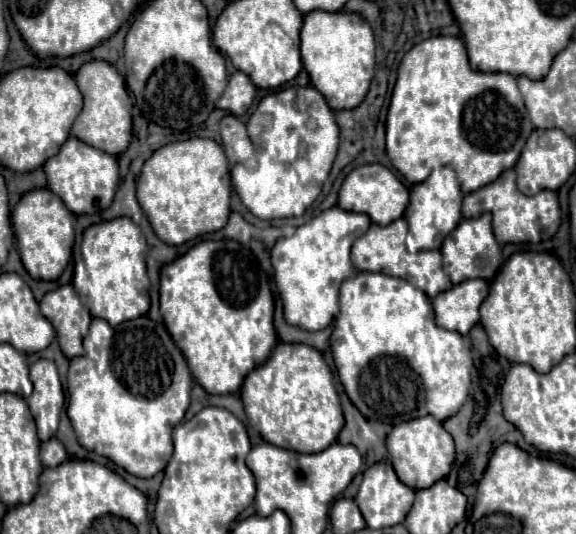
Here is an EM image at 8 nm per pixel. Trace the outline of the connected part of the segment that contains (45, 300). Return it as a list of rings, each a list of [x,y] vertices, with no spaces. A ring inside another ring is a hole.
[[[72,285],[48,291],[40,301],[42,315],[54,325],[62,353],[72,359],[84,353],[82,339],[88,333],[92,316],[80,303]]]

